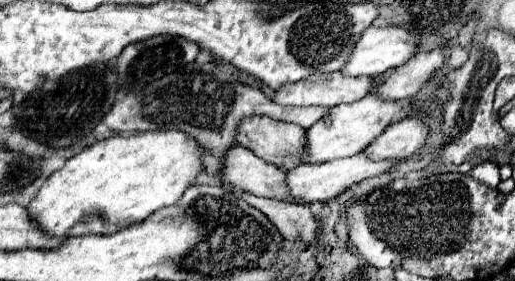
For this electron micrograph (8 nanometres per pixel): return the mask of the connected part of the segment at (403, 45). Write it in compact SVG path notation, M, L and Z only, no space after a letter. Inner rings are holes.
M369 27L363 31L361 41L353 49L353 59L341 69L343 75L381 75L387 69L405 65L419 49L419 39L405 27Z

